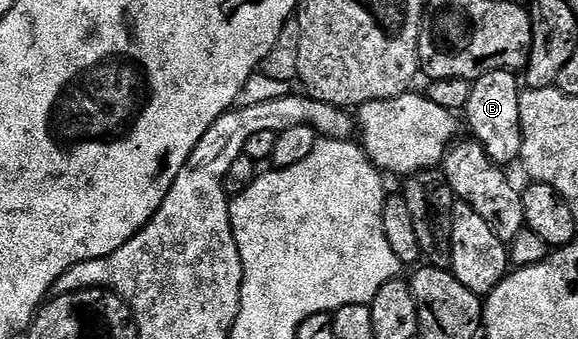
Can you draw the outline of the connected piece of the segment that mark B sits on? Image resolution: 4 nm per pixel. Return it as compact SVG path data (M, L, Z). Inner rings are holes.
M491 71L471 84L466 115L471 138L483 145L488 158L500 166L509 166L520 158L522 133L520 132L520 93L522 83L511 71Z

